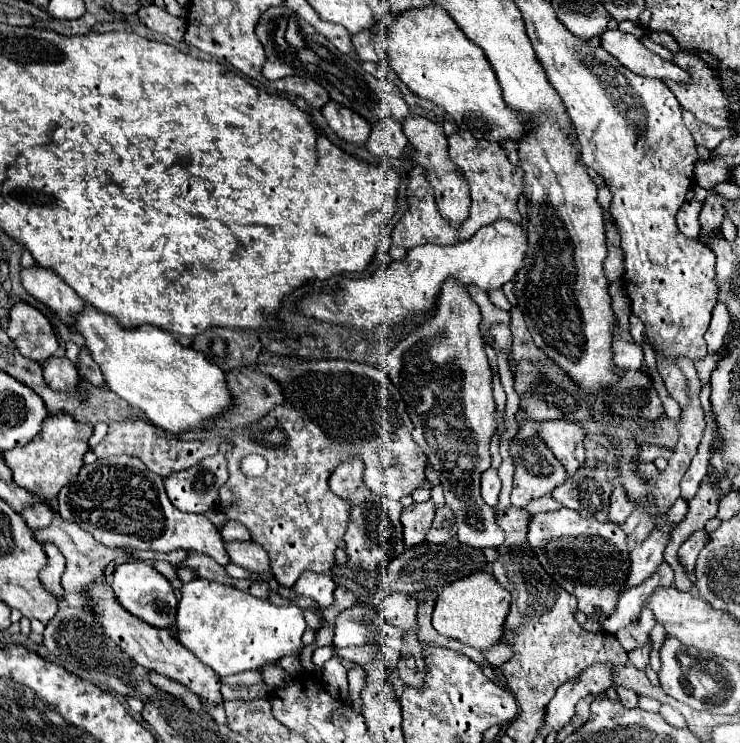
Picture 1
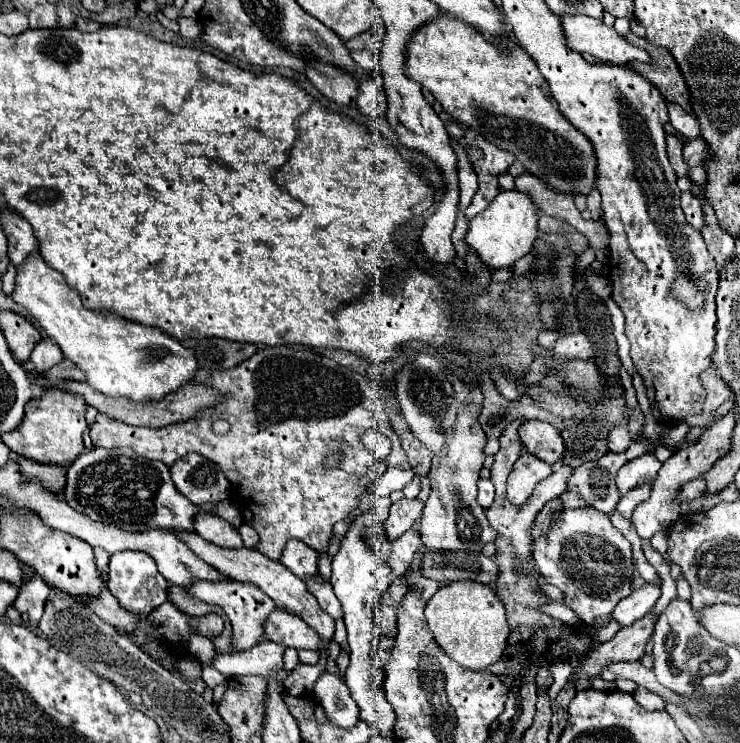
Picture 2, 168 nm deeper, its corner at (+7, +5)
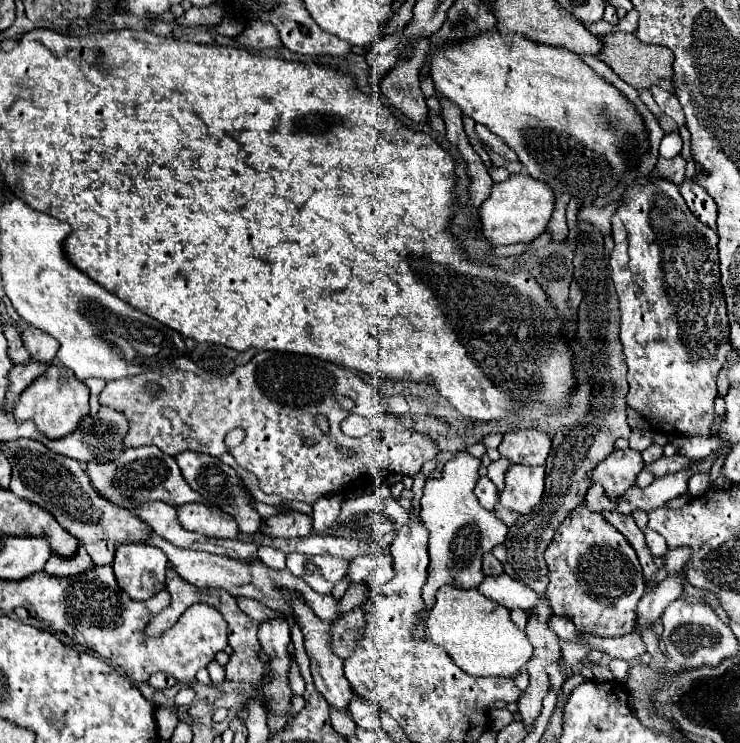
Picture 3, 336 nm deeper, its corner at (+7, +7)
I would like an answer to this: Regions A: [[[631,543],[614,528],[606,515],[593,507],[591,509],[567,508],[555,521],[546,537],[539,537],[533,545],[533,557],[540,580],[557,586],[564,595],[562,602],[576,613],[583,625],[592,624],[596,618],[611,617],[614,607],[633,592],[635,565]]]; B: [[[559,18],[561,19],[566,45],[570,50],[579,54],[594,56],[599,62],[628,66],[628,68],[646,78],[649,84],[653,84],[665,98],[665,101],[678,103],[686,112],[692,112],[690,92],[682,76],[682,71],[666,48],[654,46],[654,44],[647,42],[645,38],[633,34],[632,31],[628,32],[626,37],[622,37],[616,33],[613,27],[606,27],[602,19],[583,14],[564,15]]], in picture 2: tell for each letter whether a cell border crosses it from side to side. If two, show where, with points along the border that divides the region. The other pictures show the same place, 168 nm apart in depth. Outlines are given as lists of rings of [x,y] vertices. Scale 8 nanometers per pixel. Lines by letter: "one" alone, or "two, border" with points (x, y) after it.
A: one
B: two, border (625, 37), (629, 43), (641, 47), (649, 55), (649, 60), (633, 60), (624, 64)

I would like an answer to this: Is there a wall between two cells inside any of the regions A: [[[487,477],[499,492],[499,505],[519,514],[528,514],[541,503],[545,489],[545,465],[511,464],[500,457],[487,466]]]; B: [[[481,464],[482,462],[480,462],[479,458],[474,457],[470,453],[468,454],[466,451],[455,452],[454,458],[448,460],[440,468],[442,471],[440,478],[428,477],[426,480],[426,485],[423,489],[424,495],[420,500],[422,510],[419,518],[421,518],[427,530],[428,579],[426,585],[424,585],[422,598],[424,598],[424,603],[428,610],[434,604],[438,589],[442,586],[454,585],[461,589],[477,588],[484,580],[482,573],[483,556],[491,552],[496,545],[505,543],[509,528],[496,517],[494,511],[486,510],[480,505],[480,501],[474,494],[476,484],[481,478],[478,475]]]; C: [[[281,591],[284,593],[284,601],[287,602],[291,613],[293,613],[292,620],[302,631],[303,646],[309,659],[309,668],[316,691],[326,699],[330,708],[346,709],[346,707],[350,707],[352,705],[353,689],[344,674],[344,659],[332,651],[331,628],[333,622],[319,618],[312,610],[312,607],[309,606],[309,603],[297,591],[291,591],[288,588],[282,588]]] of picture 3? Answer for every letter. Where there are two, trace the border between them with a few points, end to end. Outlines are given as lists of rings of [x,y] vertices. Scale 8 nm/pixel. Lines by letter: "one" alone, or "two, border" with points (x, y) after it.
A: two, border (511, 464), (504, 474), (503, 490), (499, 493)
B: one
C: one

